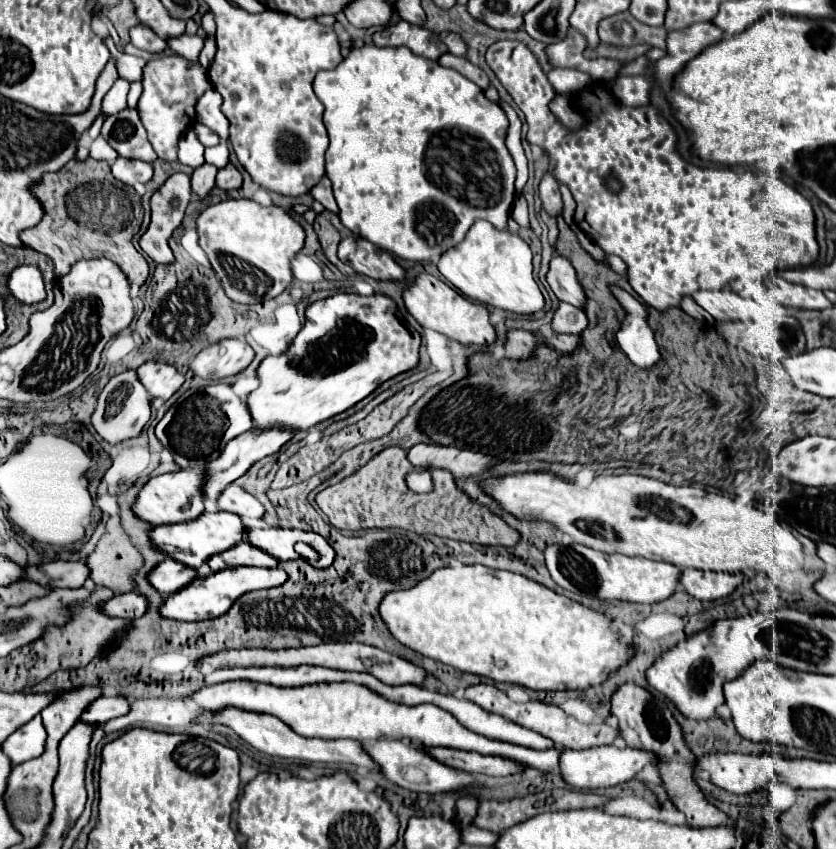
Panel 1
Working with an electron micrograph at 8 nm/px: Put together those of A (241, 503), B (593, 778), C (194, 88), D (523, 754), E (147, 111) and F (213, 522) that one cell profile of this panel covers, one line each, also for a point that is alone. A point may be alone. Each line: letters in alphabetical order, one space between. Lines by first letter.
A
B
C E
D
F

